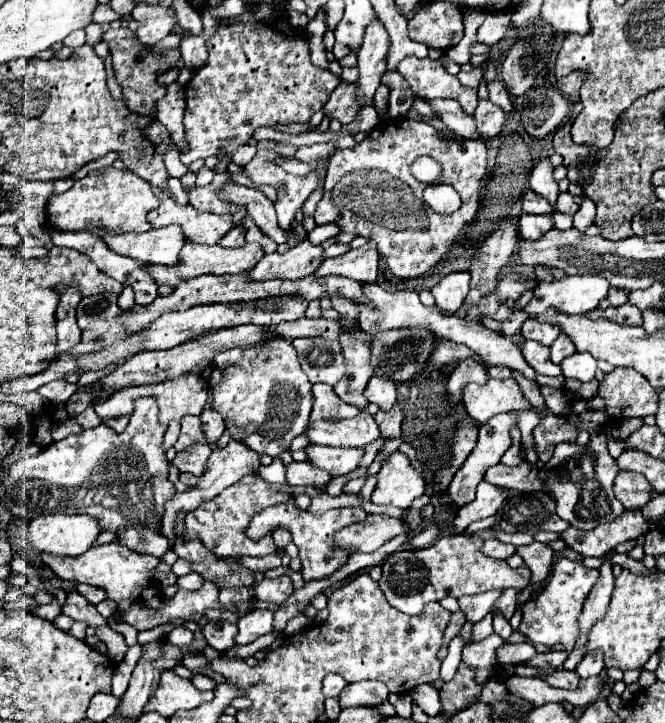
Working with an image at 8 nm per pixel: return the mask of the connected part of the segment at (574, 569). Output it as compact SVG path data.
M565 556L557 558L551 566L549 582L541 590L541 594L529 602L523 604L523 622L519 630L533 642L533 644L545 644L555 646L563 644L567 652L575 648L575 642L579 638L579 614L583 610L583 602L587 600L587 592L591 586L595 586L599 578L599 570L587 568L579 560L569 560Z

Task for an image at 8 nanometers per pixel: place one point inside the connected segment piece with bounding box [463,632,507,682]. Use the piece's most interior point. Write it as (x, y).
(481, 655)

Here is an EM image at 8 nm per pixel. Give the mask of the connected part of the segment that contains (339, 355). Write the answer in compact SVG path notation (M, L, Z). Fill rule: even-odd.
M295 338L293 346L297 350L303 372L309 376L313 384L325 382L335 386L335 382L343 378L345 358L337 340Z

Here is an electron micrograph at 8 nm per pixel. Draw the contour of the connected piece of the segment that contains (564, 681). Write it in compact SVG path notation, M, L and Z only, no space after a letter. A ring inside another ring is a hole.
M559 668L555 674L547 676L547 684L555 686L555 688L565 688L565 690L573 690L579 684L579 676L571 670L563 670Z

